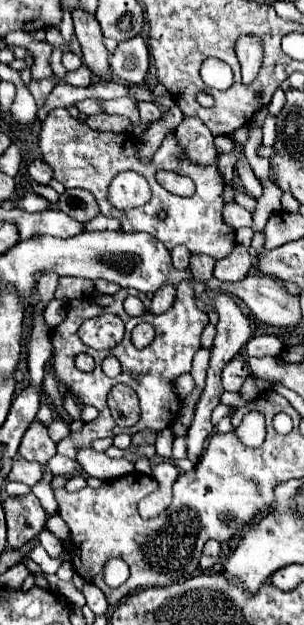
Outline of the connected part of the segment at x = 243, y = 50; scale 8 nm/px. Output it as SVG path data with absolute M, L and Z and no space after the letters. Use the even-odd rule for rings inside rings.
M240 35L236 41L236 57L242 65L242 81L248 85L262 67L262 41L254 35Z

